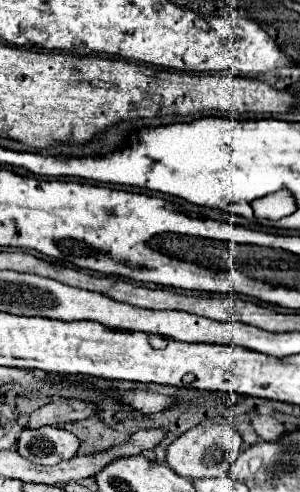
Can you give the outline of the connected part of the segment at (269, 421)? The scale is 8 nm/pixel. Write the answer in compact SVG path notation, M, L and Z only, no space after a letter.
M250 411L248 415L250 415L250 423L252 423L256 435L262 437L264 441L278 439L284 433L284 425L280 421L276 421L272 415L260 415L256 411Z

